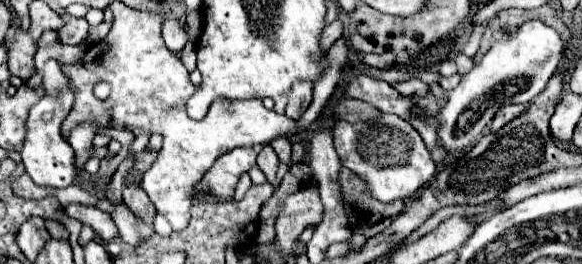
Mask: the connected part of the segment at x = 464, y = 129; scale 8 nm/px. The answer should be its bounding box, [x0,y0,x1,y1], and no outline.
[432,21,564,155]

